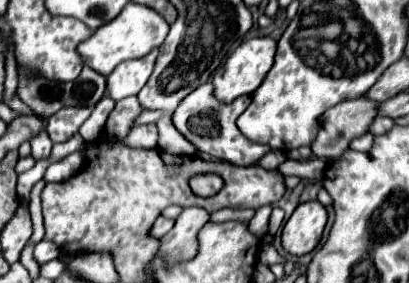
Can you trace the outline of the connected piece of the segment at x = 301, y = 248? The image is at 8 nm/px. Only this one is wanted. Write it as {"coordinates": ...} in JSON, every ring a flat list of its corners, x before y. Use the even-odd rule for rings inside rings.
{"coordinates":[[306,201,296,207,282,229,282,245,292,255,310,253,322,239,326,209,320,201]]}

